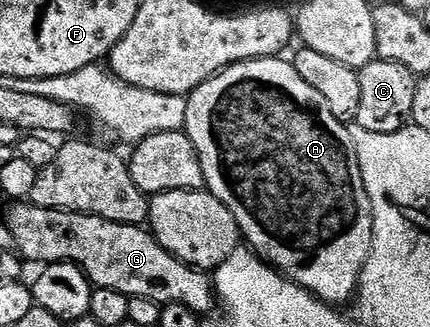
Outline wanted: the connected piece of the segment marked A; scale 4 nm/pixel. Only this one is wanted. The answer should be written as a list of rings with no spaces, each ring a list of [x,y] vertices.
[[[268,58],[265,60],[242,60],[224,68],[213,78],[209,78],[197,90],[187,97],[187,123],[185,131],[193,142],[197,154],[201,158],[201,170],[205,174],[206,191],[212,192],[224,206],[237,218],[237,226],[242,239],[256,252],[264,262],[271,265],[275,271],[286,276],[288,280],[299,284],[306,292],[322,300],[324,304],[343,306],[347,299],[356,295],[359,279],[367,260],[373,254],[371,244],[376,243],[375,222],[376,213],[371,206],[371,199],[365,190],[365,182],[361,178],[361,166],[357,162],[357,150],[353,146],[351,129],[348,125],[333,118],[333,110],[325,103],[325,98],[301,74],[297,74],[294,63],[290,59]]]

